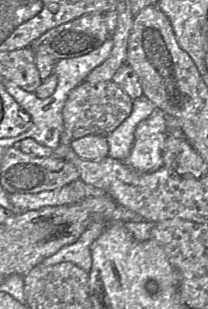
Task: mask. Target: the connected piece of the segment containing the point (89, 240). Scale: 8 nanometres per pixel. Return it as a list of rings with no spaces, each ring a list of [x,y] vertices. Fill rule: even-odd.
[[[108,221],[93,222],[76,242],[62,247],[41,264],[51,266],[61,262],[72,262],[89,273],[92,267],[91,244],[101,235],[107,224]]]

